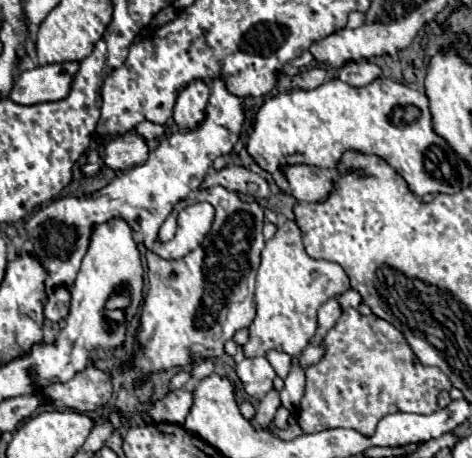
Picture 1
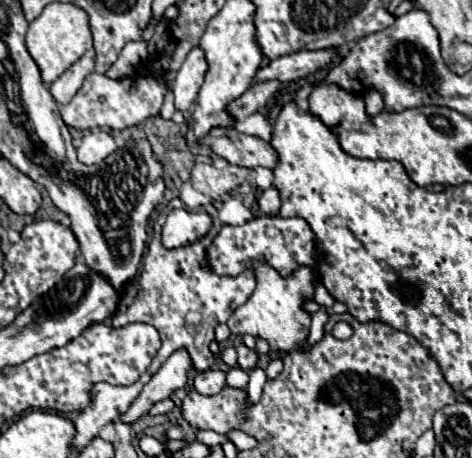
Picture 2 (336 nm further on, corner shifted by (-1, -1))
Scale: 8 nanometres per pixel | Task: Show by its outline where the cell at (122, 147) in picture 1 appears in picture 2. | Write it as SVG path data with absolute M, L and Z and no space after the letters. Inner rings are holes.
M91 131L77 147L77 157L85 165L95 165L101 163L113 151L117 151L117 143L107 131Z

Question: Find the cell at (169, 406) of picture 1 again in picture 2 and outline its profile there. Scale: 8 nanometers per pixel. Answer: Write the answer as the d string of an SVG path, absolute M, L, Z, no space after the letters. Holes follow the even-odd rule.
M203 371L195 377L195 391L201 395L217 395L225 387L225 373L223 371Z

